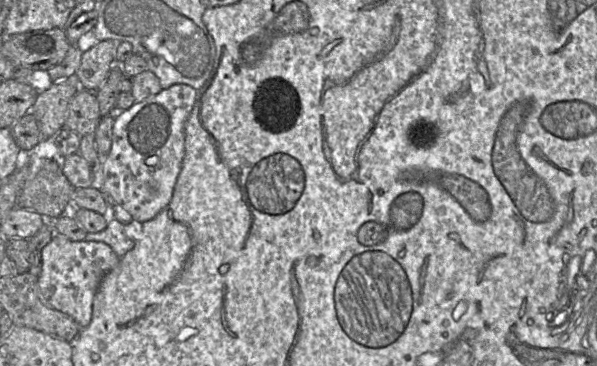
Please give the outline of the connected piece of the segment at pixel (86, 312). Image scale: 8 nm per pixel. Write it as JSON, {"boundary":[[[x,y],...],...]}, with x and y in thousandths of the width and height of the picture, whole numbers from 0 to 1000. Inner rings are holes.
{"boundary":[[[92,637],[70,680],[70,735],[64,779],[72,825],[119,863],[136,896],[154,869],[156,817],[174,754],[199,716],[201,702],[169,658],[121,658]]]}

